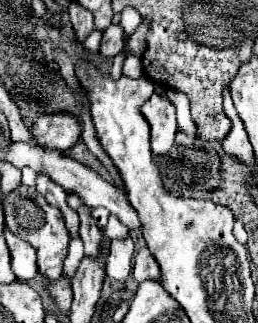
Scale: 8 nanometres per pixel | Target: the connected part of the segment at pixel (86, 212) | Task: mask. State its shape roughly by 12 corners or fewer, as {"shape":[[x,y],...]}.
{"shape":[[76,195],[68,205],[80,213],[84,255],[98,255],[102,231],[90,209]]}

